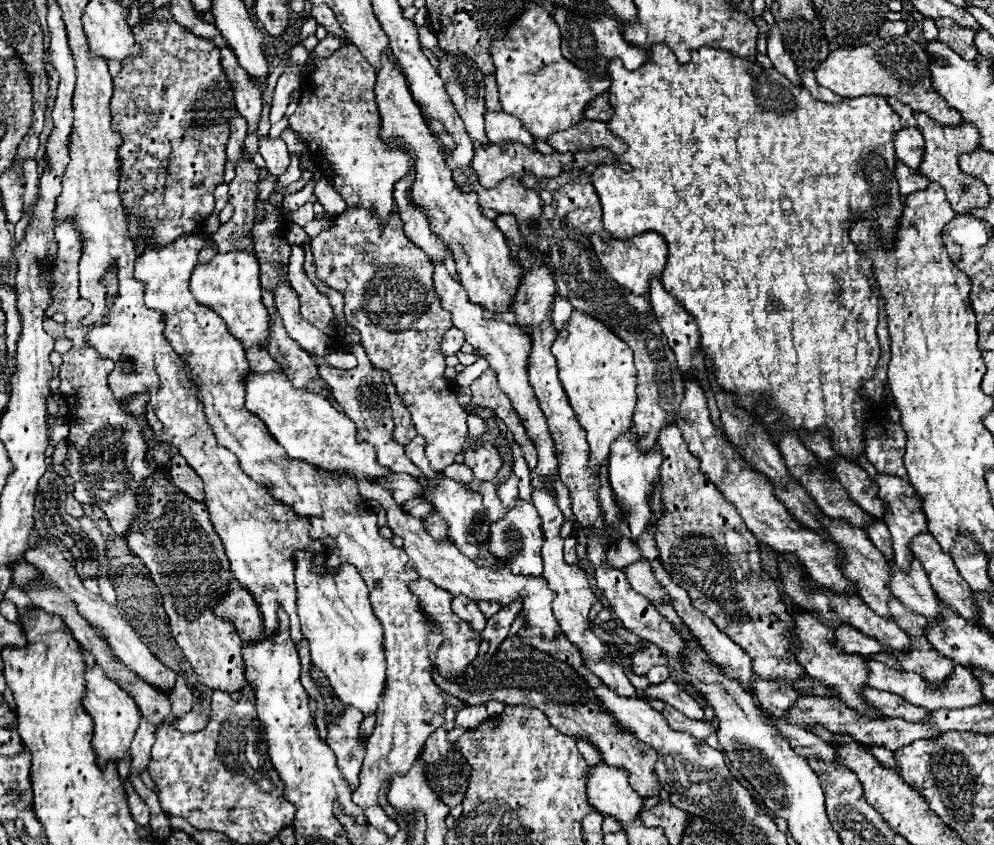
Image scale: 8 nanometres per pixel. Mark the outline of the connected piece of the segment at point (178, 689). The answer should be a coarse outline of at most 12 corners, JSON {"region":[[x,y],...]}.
{"region":[[177,674],[169,698],[173,710],[163,720],[187,714],[193,708],[193,690],[183,674]]}

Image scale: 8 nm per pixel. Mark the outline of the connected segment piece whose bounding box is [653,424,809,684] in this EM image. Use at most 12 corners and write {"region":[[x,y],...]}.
{"region":[[661,430],[659,562],[763,680],[809,678],[759,542]]}

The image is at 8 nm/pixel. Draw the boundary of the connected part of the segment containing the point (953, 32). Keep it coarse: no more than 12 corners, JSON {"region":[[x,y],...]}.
{"region":[[950,18],[935,22],[939,40],[961,58],[975,60],[974,33]]}

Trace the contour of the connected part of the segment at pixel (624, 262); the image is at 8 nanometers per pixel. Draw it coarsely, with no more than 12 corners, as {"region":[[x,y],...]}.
{"region":[[657,232],[629,242],[591,236],[603,270],[635,296],[661,278],[667,242]]}

